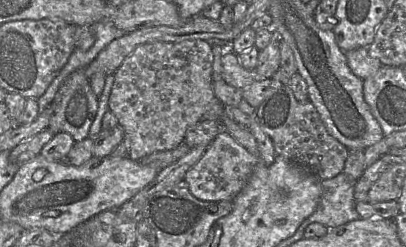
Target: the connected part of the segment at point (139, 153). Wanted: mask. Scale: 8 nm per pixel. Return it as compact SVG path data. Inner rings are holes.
M205 40L152 42L139 45L114 72L108 100L128 142L128 157L139 161L184 142L187 130L220 102L212 88L212 46Z

